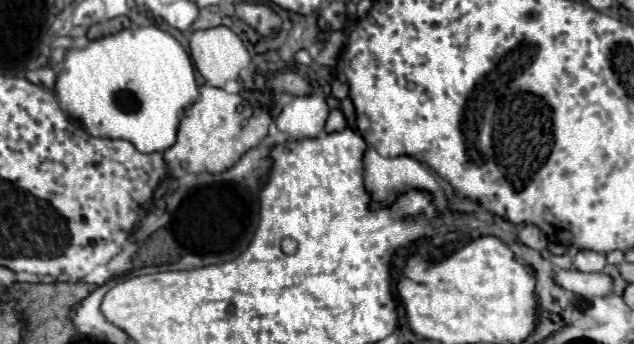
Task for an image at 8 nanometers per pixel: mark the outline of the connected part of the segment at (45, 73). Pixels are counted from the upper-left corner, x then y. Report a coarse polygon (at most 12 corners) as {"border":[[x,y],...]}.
{"border":[[52,68],[26,72],[32,84],[54,88],[56,72]]}

